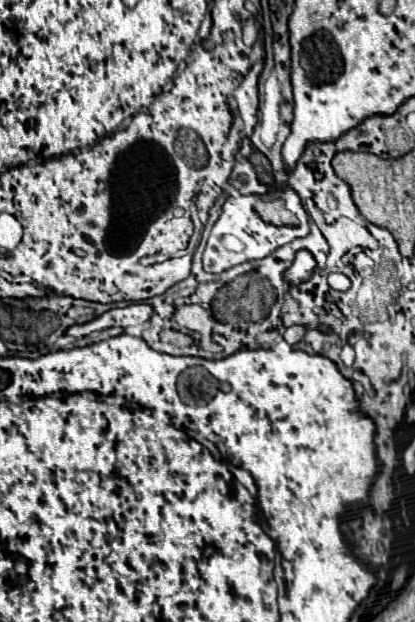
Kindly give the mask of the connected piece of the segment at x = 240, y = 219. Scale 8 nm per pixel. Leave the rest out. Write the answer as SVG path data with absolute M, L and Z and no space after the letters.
M284 188L281 196L285 200L286 209L298 214L298 218L300 218L298 226L296 224L272 226L272 222L262 220L262 216L254 210L254 198L258 198L256 194L228 196L226 202L222 204L220 218L212 226L208 244L206 244L203 252L202 263L204 270L208 273L220 274L228 270L228 268L236 266L236 264L250 262L250 260L260 260L260 258L272 254L276 248L288 244L290 240L294 240L298 236L306 236L310 232L310 228L308 228L308 218L306 218L306 212L302 208L302 202L300 202L298 194L292 188Z

